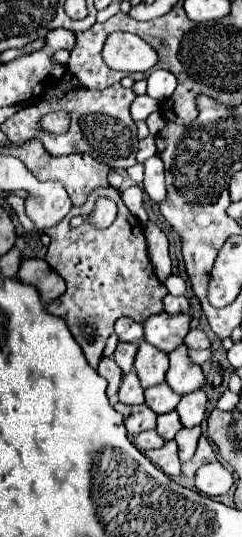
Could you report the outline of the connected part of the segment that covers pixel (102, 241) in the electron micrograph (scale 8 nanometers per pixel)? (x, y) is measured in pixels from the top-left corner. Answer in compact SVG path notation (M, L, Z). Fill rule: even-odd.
M98 187L90 193L84 205L72 207L68 217L60 221L58 227L46 231L52 243L46 253L46 263L66 281L66 293L52 301L46 309L66 321L70 333L82 347L90 367L98 367L100 355L104 351L106 339L114 329L114 321L122 315L144 323L150 315L163 312L162 299L168 293L154 275L154 267L148 257L143 225L130 213L123 203L120 191L114 187ZM104 195L116 201L118 217L108 229L96 229L88 223L72 229L68 221L74 215L90 213L96 199Z

